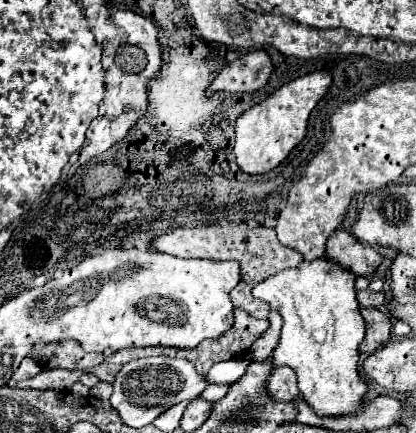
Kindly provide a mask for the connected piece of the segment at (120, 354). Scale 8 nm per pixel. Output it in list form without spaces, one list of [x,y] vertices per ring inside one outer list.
[[[156,346],[132,348],[132,350],[118,350],[118,352],[112,352],[108,358],[104,358],[104,362],[94,368],[94,374],[96,374],[100,380],[112,382],[114,376],[120,372],[120,368],[122,368],[126,362],[130,362],[130,360],[134,360],[134,358],[154,356],[154,354],[164,354],[164,352],[160,352],[160,348],[156,348]]]

